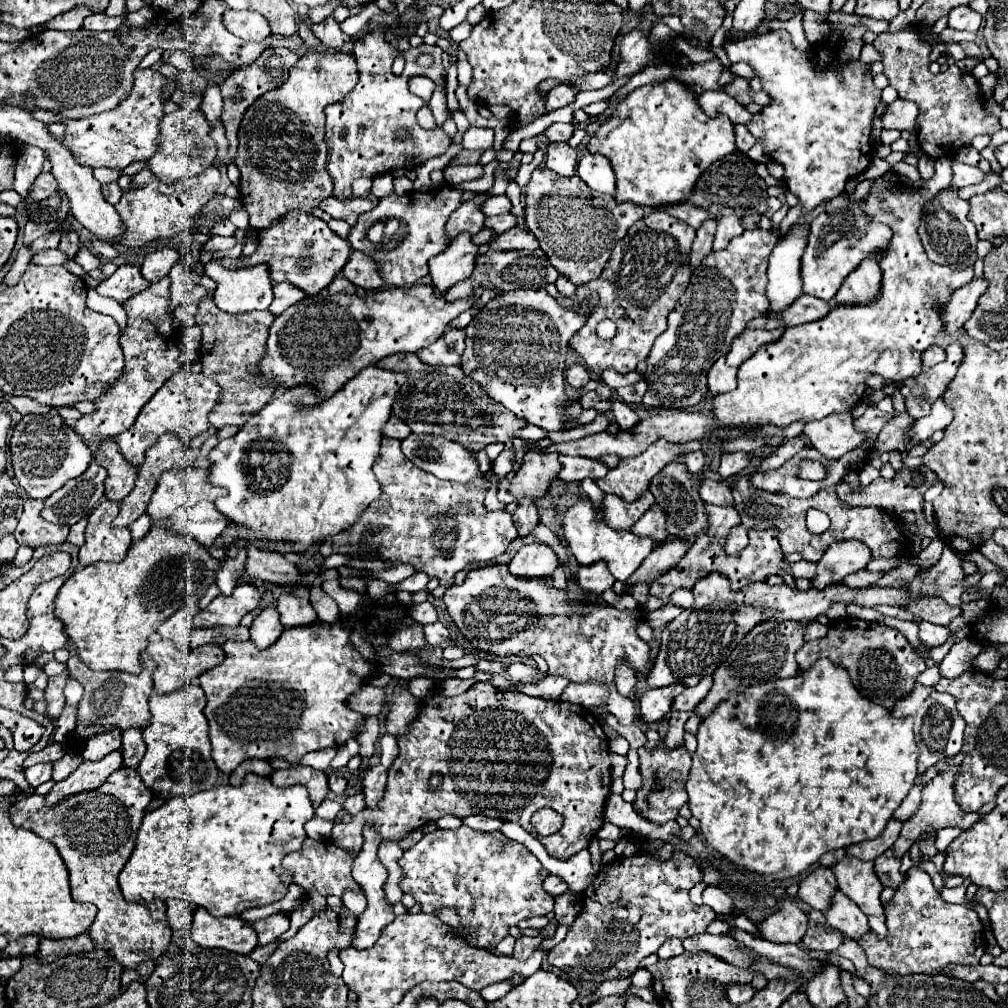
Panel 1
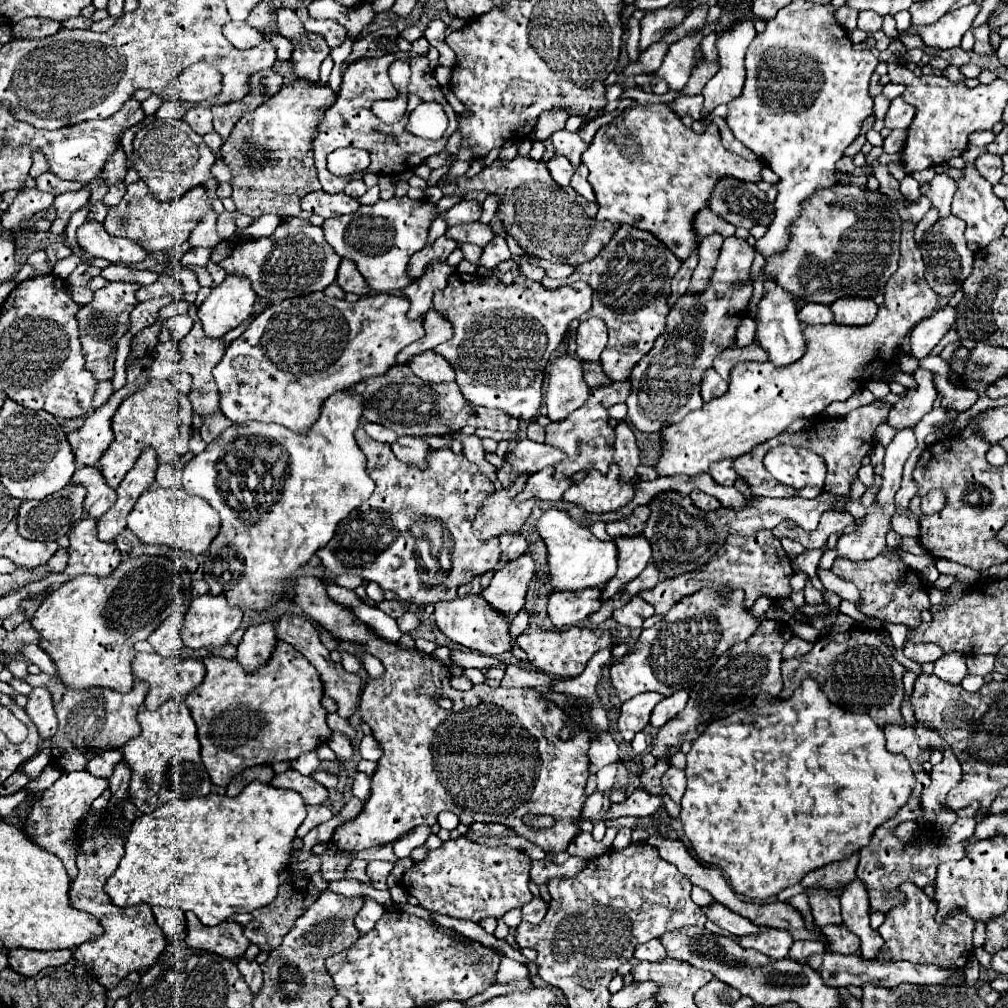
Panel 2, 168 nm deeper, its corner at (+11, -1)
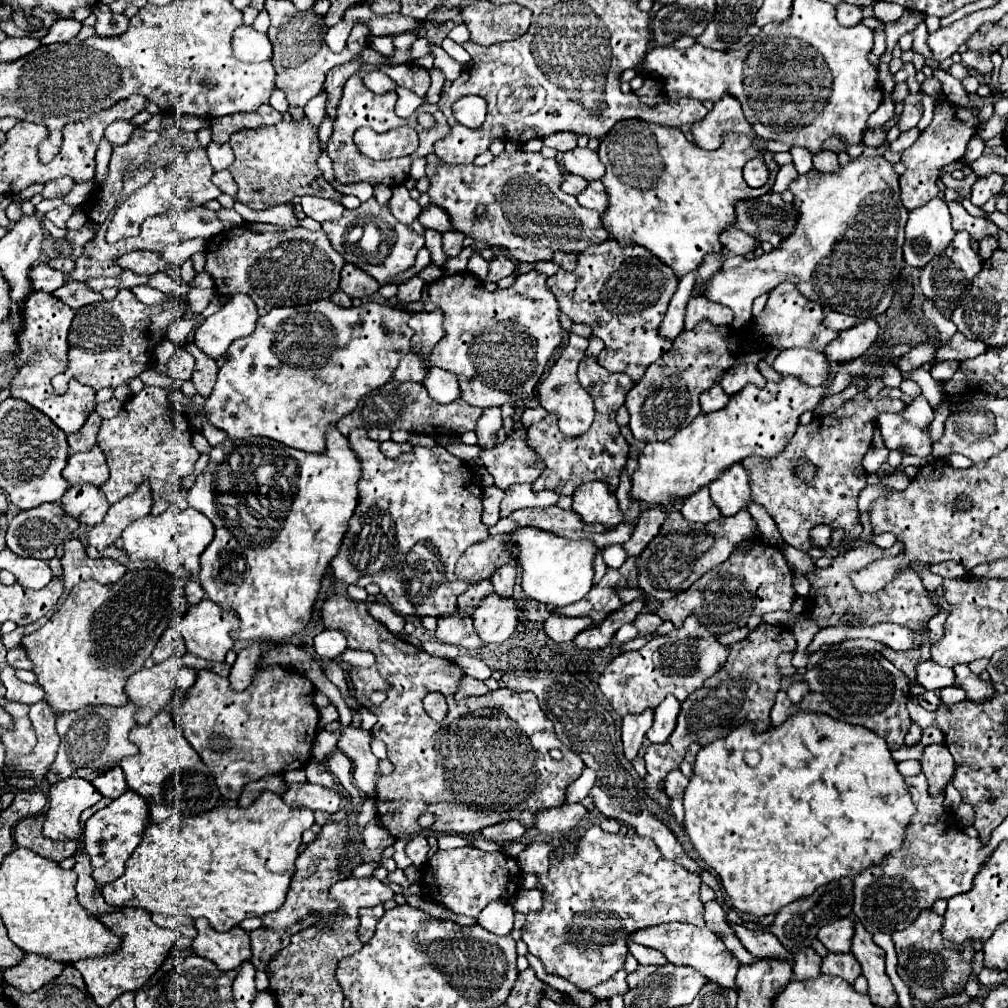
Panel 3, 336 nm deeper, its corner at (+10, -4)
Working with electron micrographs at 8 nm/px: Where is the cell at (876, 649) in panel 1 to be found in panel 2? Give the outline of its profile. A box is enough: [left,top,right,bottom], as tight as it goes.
[779,627,905,727]

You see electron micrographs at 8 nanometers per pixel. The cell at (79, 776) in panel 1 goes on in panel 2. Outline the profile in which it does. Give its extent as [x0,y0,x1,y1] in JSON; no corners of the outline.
[27,771,107,877]

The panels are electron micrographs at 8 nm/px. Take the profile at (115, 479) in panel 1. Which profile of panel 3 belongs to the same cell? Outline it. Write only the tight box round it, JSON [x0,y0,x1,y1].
[60,484,110,526]

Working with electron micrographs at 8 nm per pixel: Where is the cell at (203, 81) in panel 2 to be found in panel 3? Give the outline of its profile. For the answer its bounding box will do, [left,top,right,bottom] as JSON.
[232,26,272,62]

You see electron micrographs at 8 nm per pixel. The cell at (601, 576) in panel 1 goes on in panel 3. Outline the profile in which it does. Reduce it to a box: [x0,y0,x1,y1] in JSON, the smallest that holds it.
[544,612,590,642]

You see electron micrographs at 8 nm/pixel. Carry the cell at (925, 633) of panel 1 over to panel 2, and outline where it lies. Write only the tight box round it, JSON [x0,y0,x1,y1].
[903,641,943,665]

